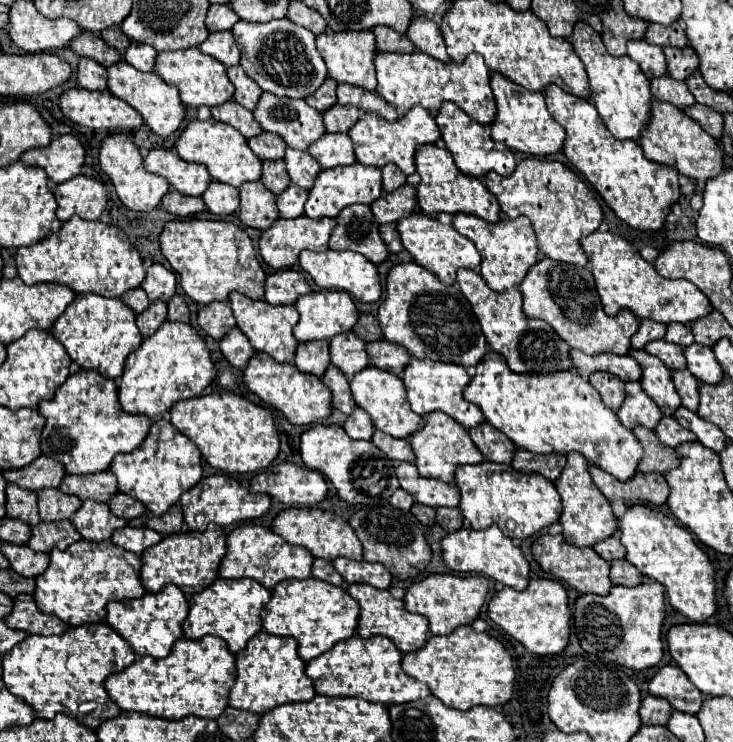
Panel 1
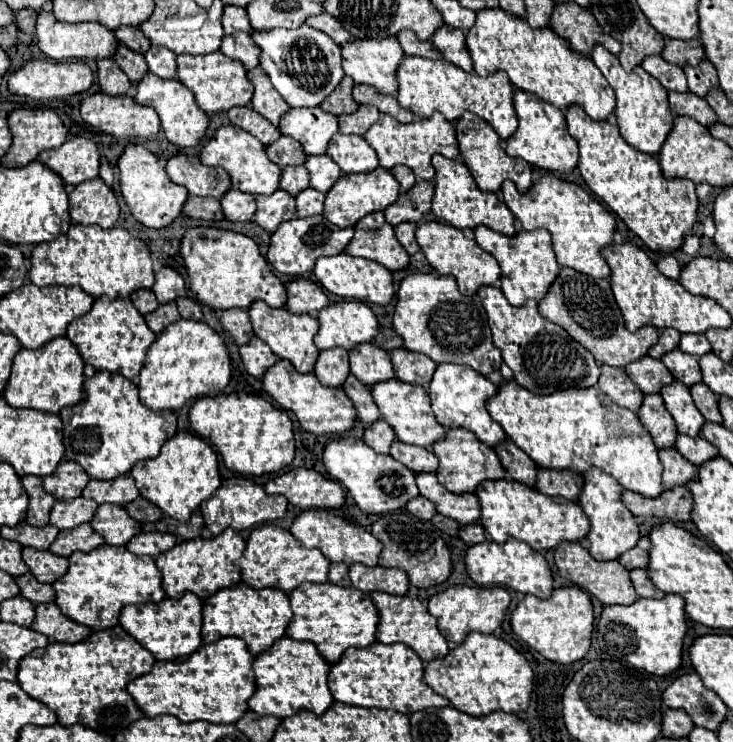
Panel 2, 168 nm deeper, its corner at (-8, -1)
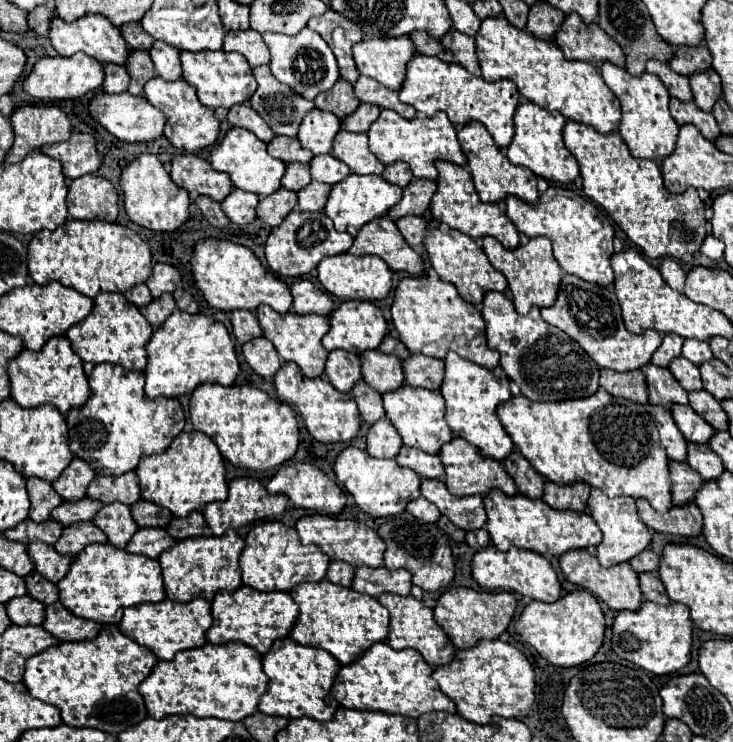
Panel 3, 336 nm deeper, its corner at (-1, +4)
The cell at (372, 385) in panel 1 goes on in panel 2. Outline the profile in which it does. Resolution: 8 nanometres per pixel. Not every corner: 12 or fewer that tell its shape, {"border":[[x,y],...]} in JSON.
{"border":[[401,380],[371,388],[397,440],[429,448],[447,430],[429,394]]}

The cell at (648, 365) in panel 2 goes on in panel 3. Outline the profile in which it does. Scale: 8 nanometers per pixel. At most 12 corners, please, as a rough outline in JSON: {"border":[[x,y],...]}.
{"border":[[644,365],[648,401],[670,409],[688,393],[666,367]]}

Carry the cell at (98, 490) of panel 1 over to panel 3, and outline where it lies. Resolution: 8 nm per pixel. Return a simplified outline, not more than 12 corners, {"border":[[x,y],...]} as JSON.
{"border":[[134,471],[118,477],[98,475],[86,497],[102,503],[140,501]]}

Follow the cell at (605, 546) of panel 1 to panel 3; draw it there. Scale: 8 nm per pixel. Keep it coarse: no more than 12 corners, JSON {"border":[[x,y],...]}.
{"border":[[644,549],[628,563],[636,573],[656,571],[660,557]]}

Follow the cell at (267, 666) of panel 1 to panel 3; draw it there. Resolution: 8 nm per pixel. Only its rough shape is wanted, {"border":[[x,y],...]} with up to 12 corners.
{"border":[[274,641],[262,655],[258,709],[330,721],[340,663],[324,649]]}

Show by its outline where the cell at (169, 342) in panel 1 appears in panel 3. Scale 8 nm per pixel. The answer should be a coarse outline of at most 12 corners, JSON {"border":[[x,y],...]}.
{"border":[[174,311],[146,343],[146,397],[232,385],[222,323]]}

